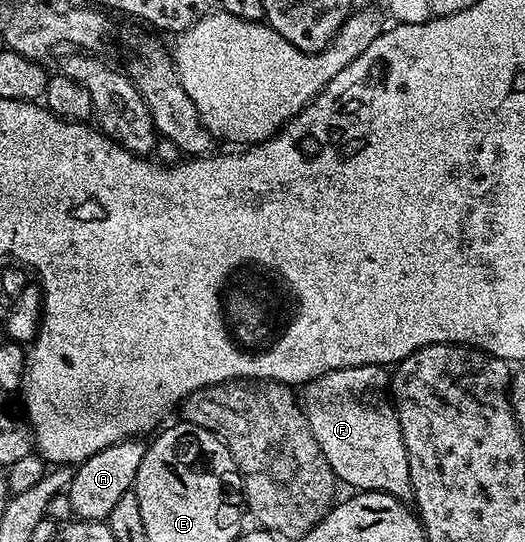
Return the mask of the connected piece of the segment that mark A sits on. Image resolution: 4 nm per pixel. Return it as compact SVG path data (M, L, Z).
M139 440L118 442L74 467L71 475L71 484L66 493L69 496L72 515L84 522L102 522L113 512L117 500L125 496L135 485L137 468L141 468L141 456L145 456L146 445Z

